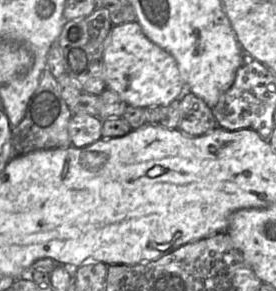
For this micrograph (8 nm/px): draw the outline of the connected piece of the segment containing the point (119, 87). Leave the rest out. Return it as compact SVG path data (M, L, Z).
M137 21L114 25L104 42L104 71L107 88L115 91L127 105L141 108L168 106L177 100L186 85L175 58L152 42Z

